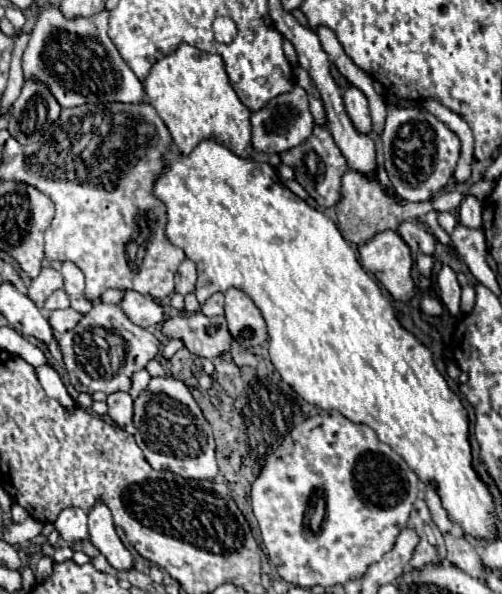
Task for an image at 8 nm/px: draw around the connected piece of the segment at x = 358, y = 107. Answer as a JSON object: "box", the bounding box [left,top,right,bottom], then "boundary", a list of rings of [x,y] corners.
{"box":[344,84,372,134],"boundary":[[[350,84],[346,90],[344,90],[344,106],[346,106],[346,112],[352,120],[352,124],[356,126],[358,132],[362,134],[370,134],[372,130],[372,120],[370,120],[370,112],[368,112],[368,102],[366,102],[366,96],[354,86]]]}

